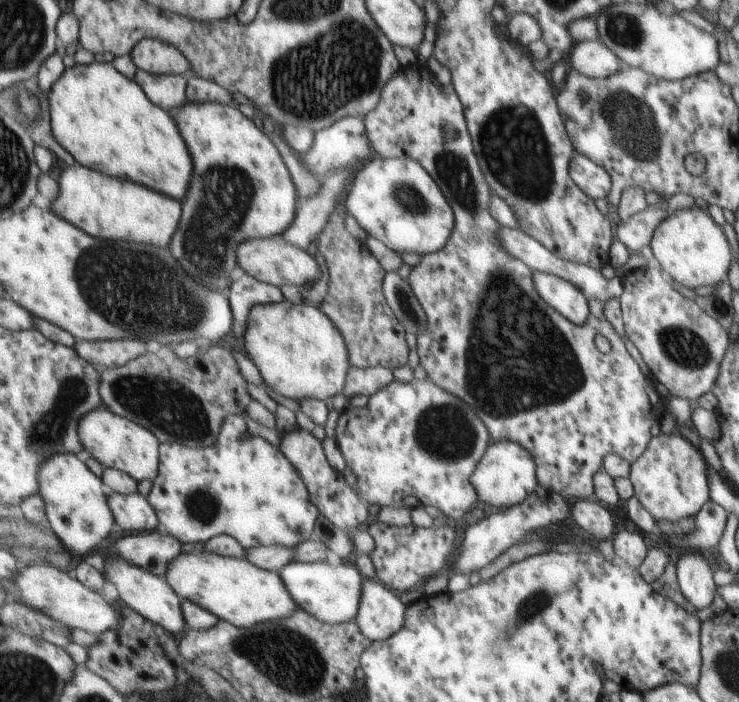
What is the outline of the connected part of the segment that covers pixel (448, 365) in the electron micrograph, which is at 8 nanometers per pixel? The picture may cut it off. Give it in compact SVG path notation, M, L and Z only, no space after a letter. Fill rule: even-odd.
M423 66L419 74L417 70L411 74L397 70L384 84L376 107L363 116L366 137L373 154L385 159L407 157L418 162L435 181L454 216L448 242L441 250L421 256L408 278L411 290L416 292L417 288L412 288L413 272L419 272L415 274L417 280L421 274L431 274L431 278L421 280L421 290L431 298L431 312L439 310L451 322L443 326L428 324L426 334L417 337L418 364L435 386L460 398L477 412L488 429L490 443L517 442L531 454L536 465L537 485L561 492L569 496L570 501L592 499L592 478L600 468L602 458L606 454L617 454L629 465L639 458L648 448L651 426L665 413L666 407L655 390L653 380L643 378L637 362L627 353L620 336L604 315L597 318L591 314L589 338L581 328L569 322L539 296L533 284L533 271L528 265L500 247L496 240L499 224L489 214L489 188L473 154L471 140L465 130L461 100L455 93L451 84L439 85L435 75ZM447 124L456 129L453 140L443 138L443 126ZM433 278L447 278L449 284L435 282ZM595 334L607 338L610 348L606 354L595 348Z

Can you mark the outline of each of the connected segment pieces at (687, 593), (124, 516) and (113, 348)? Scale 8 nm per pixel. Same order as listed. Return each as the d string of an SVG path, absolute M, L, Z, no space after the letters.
M683 552L674 565L677 584L684 598L696 610L709 606L715 586L711 580L711 566L701 552Z
M109 491L108 500L117 526L125 532L149 532L156 530L159 525L152 505L139 493L124 495Z
M113 339L101 341L79 341L73 346L76 351L98 370L123 367L139 355L148 354L145 341L139 339Z

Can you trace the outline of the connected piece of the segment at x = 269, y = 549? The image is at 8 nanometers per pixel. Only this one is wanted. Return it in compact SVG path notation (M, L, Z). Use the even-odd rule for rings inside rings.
M253 545L250 549L246 549L245 559L267 572L279 574L282 566L297 560L297 546Z

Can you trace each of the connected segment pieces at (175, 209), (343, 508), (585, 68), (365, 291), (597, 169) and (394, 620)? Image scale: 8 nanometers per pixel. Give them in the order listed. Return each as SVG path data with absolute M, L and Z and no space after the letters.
M75 163L72 167L63 168L59 182L60 195L49 208L92 237L131 240L165 248L179 227L182 206L177 200L131 180L111 178Z
M293 429L291 432L281 434L278 448L291 463L295 470L299 468L299 476L308 492L311 504L315 505L318 514L324 516L331 524L342 531L357 528L367 520L367 506L359 502L359 498L351 492L351 488L343 482L339 471L335 472L321 450L321 442L317 442L306 430Z
M599 40L578 41L569 52L569 66L594 79L611 76L622 66L615 54Z
M335 212L328 216L318 238L317 250L321 252L327 270L327 291L317 308L340 329L352 365L359 370L379 365L389 371L405 366L409 356L405 333L381 292L381 264L365 244L359 243L345 232L341 216Z
M579 153L569 162L568 175L593 200L605 199L611 188L609 172Z
M364 578L360 586L360 602L353 620L370 641L387 639L403 626L405 606L381 581Z

